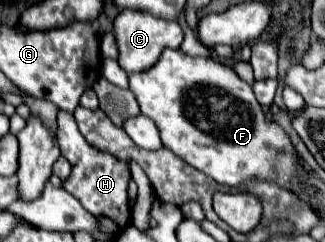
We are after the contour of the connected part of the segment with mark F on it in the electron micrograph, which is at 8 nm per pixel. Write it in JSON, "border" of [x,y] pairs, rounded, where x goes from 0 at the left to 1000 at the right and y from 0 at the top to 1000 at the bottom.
{"border":[[[508,202],[483,260],[434,302],[397,302],[397,368],[415,384],[434,467],[452,475],[489,533],[502,599],[514,599],[538,640],[594,682],[600,698],[637,715],[674,756],[729,773],[766,731],[828,740],[883,789],[908,789],[938,723],[902,665],[914,649],[883,550],[852,508],[815,508],[803,434],[791,426],[766,343],[729,318],[729,302],[643,236],[588,236],[557,202]]]}

